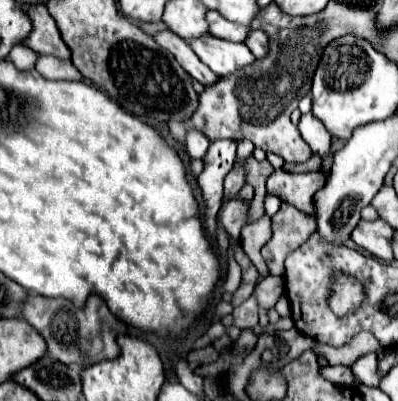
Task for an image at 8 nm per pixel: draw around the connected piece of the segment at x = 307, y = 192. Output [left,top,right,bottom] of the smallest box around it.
[267,170,325,216]

